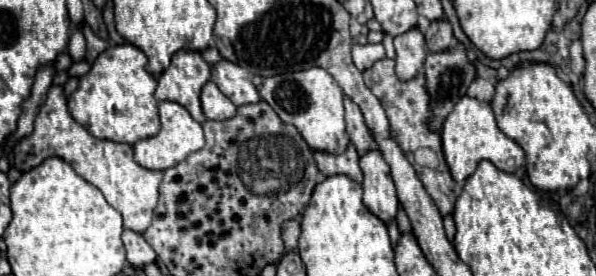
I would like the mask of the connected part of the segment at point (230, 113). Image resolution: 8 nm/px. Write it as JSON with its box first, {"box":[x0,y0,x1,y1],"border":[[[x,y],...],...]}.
{"box":[202,81,236,121],"border":[[[208,81],[202,87],[202,111],[206,115],[206,119],[214,119],[214,121],[224,121],[224,119],[232,119],[236,115],[236,105],[232,105],[232,101],[228,101],[228,97],[224,97],[224,93],[216,87],[214,81]]]}

